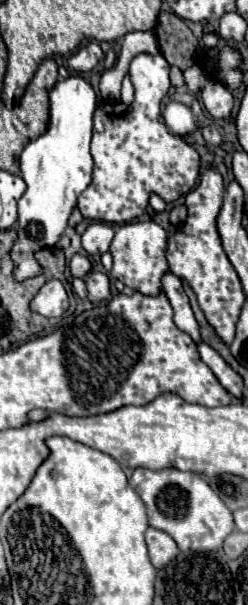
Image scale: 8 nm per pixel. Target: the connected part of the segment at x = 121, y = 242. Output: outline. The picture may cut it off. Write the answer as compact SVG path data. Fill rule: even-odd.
M129 222L115 226L115 238L111 242L111 254L113 254L113 268L111 276L121 280L125 286L155 296L161 290L161 276L169 270L165 260L165 248L167 248L167 236L165 230L155 222Z

